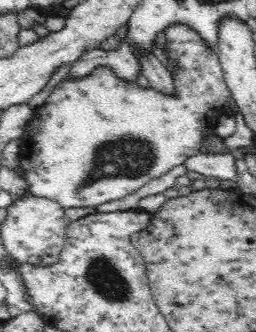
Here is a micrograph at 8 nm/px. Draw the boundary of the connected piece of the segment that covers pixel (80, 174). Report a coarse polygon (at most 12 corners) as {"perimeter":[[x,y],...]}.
{"perimeter":[[167,27],[171,95],[108,67],[28,125],[31,194],[124,199],[237,116],[216,49]]}

